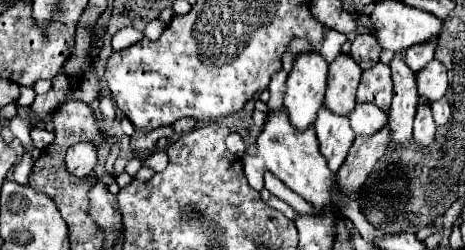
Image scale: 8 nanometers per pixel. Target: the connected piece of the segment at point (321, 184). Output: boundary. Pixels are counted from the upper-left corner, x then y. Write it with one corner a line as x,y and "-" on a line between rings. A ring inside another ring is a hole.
270,111
266,117
266,123
262,127
262,133
258,137
258,153
254,157
244,155
244,173
254,189
264,187
262,173
268,169
278,179
282,179
292,191
296,191
300,197
304,197
314,207
324,207
330,203
330,187
334,183
334,173
328,169
328,163
324,155
320,153
320,147
316,143
316,131
310,125
306,131
298,131
292,123
288,113
282,111

